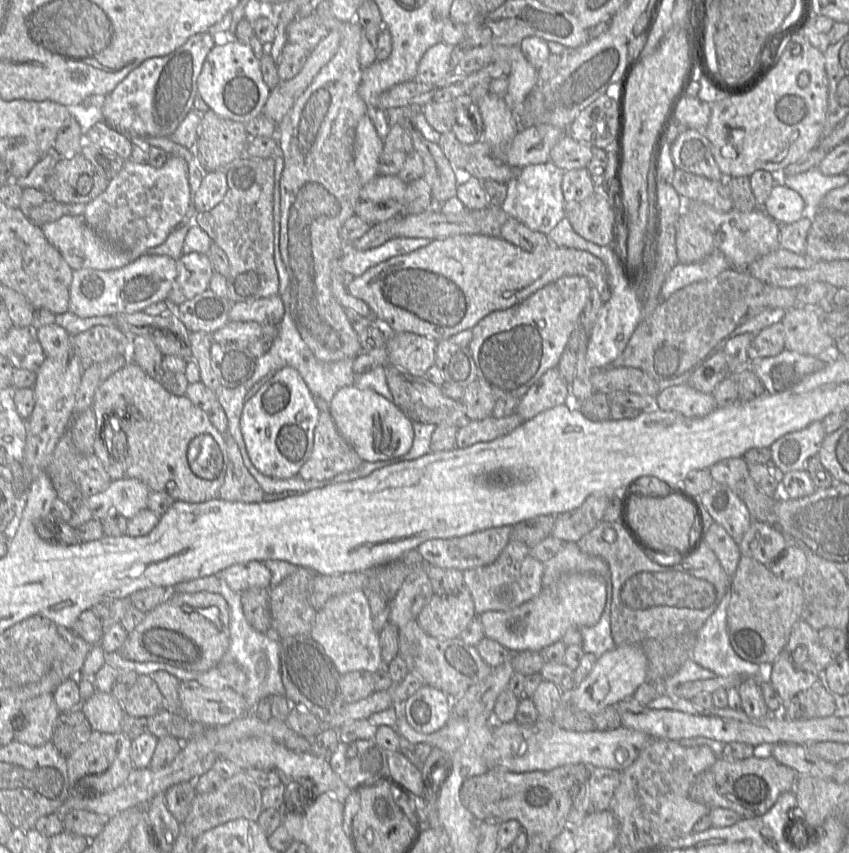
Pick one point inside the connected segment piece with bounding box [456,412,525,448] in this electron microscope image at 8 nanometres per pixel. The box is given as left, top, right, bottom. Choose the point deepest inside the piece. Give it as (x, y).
(488, 429)

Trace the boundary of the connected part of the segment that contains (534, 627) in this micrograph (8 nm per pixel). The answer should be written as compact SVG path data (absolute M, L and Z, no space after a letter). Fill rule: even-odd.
M586 573L563 574L557 581L544 587L531 600L509 611L487 611L477 617L483 624L485 637L497 641L513 652L532 650L542 652L549 645L562 639L571 627L594 626L604 611L606 605L606 582L602 577Z

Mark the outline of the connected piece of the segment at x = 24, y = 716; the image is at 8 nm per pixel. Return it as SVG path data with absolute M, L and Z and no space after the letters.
M53 693L39 695L24 701L20 711L13 718L13 727L16 729L15 741L32 747L40 747L52 742L54 728L60 713Z

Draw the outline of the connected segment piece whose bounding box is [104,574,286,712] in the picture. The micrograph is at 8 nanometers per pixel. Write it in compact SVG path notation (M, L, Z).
M220 574L180 582L170 590L180 593L197 593L202 591L217 593L227 601L230 609L230 644L220 662L208 671L199 673L184 670L166 663L132 661L117 651L105 652L105 664L115 667L121 673L135 671L138 675L151 675L156 671L166 671L180 681L195 680L211 689L228 687L245 698L252 712L261 699L273 695L285 695L286 690L282 683L279 657L280 641L274 635L259 632L250 625L243 612L241 592L232 590L220 577Z

